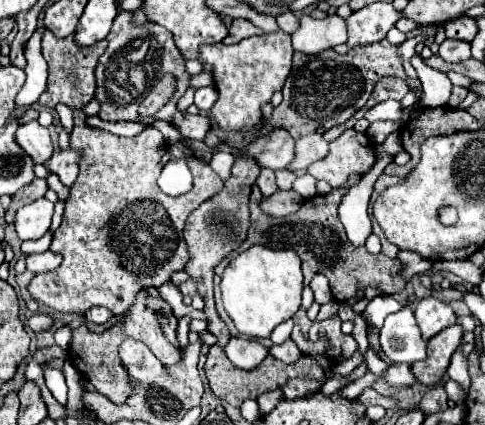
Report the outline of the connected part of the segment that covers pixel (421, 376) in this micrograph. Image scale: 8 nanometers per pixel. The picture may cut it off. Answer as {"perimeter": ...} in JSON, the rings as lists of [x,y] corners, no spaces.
{"perimeter":[[[452,325],[452,327],[444,329],[442,333],[438,333],[436,337],[428,339],[428,343],[426,343],[428,357],[424,361],[410,365],[418,383],[432,387],[442,381],[442,377],[446,375],[446,369],[450,365],[452,353],[462,343],[462,333],[464,333],[464,329],[460,325]]]}

